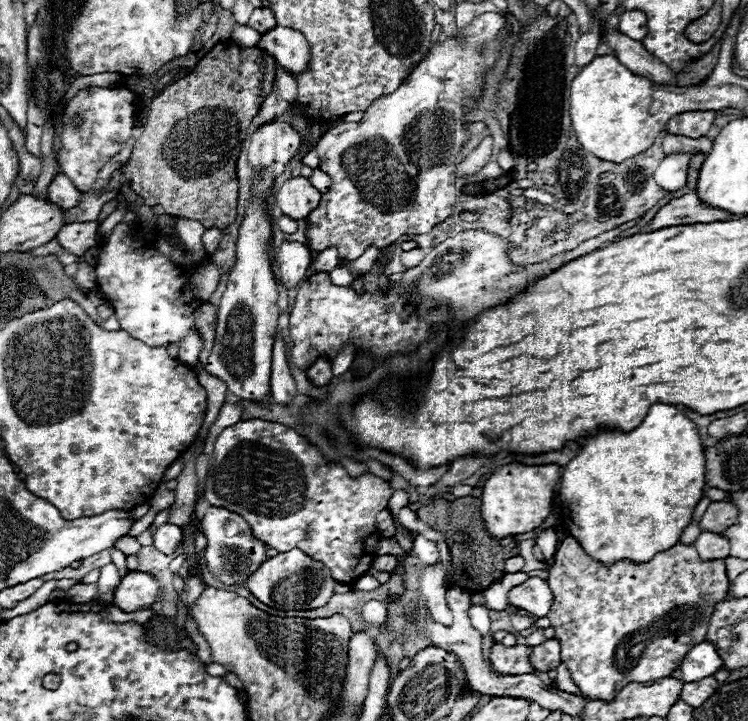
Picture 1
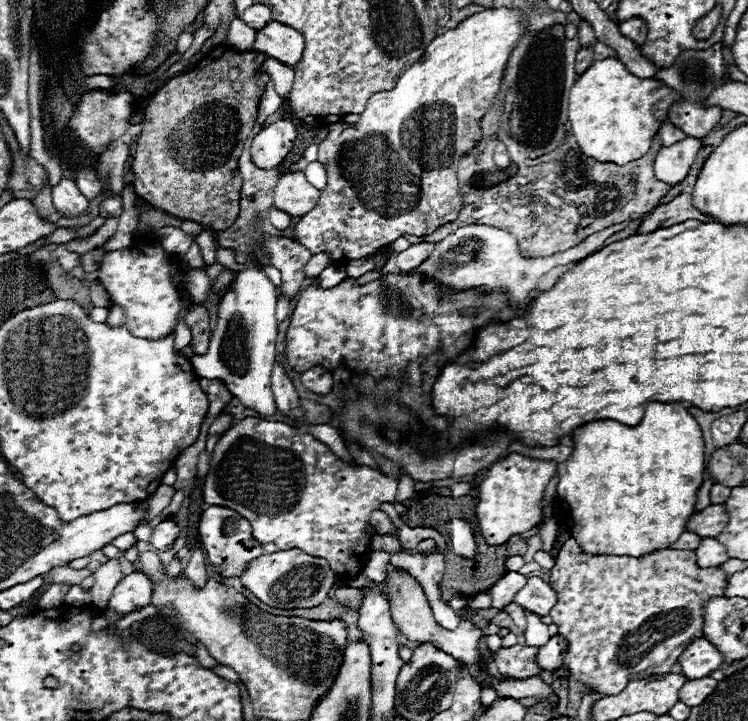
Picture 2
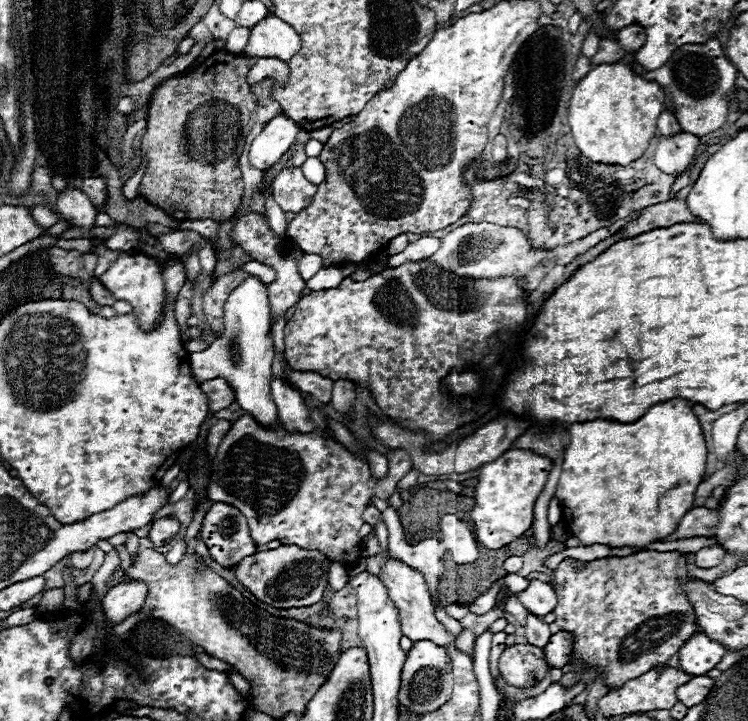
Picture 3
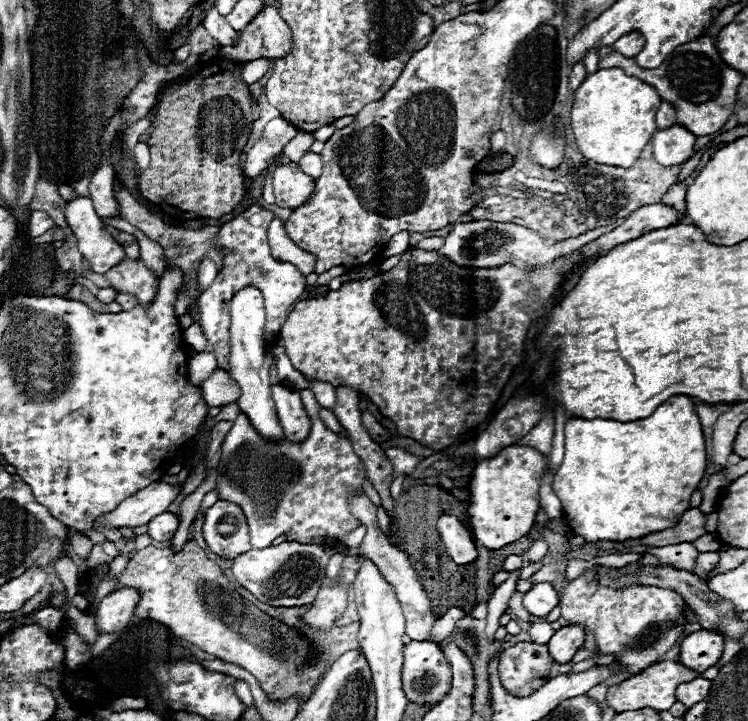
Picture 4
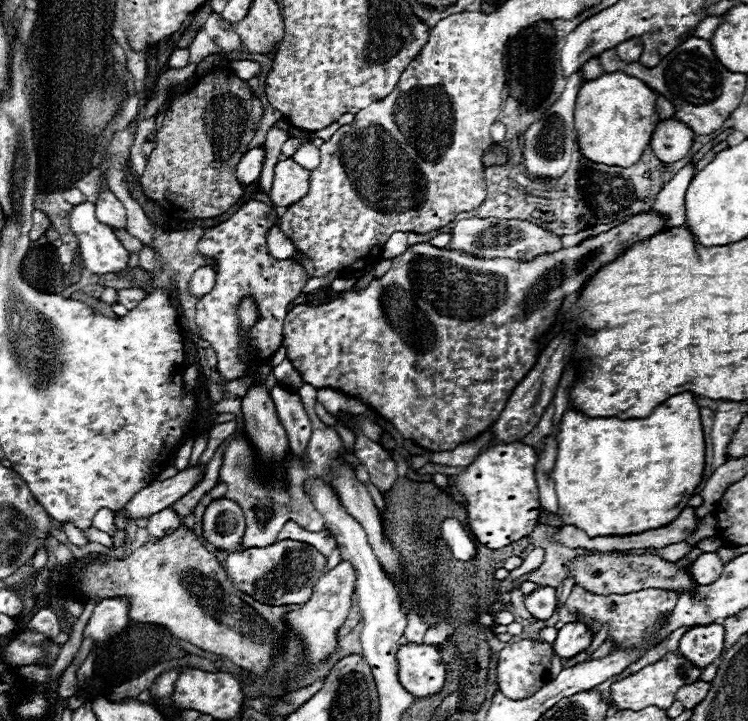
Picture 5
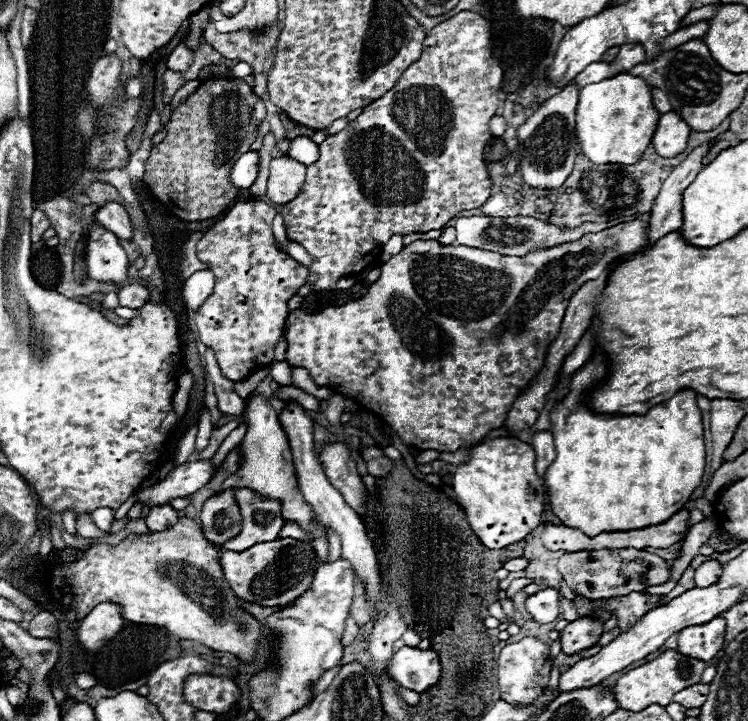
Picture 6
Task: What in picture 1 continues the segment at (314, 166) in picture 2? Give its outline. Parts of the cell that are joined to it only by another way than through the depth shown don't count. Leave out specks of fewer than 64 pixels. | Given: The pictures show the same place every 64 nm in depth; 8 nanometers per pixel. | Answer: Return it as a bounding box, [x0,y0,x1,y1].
[310,168,332,194]

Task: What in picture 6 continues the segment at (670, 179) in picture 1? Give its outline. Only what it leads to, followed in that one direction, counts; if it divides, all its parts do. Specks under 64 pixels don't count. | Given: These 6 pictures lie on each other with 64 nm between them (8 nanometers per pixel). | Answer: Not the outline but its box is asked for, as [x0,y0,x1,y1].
[650,112,692,158]

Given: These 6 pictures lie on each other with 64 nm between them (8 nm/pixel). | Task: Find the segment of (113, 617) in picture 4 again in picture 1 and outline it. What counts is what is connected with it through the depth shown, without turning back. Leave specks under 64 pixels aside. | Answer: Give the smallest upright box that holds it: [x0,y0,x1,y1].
[114,572,160,612]

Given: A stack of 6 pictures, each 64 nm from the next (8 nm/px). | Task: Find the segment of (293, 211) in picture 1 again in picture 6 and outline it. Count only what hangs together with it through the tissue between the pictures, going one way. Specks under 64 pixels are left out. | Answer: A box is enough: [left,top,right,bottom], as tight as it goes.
[266,156,306,204]

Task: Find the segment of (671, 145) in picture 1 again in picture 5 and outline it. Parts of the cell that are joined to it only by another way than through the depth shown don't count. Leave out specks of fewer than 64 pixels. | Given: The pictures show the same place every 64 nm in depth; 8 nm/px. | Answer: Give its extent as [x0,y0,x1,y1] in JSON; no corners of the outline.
[656,96,674,120]

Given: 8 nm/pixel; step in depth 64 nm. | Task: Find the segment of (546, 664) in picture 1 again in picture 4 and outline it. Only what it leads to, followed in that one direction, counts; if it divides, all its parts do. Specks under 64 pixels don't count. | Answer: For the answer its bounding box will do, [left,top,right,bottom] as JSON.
[546,621,586,664]

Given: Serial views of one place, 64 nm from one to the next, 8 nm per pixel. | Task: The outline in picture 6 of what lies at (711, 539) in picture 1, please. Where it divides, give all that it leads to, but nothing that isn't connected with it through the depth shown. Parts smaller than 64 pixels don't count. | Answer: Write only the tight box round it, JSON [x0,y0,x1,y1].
[694,560,722,588]

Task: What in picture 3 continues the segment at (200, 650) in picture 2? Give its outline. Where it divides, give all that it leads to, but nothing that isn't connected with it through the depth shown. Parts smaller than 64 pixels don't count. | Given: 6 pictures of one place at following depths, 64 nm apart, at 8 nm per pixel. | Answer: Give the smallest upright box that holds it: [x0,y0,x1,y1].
[196,654,234,672]

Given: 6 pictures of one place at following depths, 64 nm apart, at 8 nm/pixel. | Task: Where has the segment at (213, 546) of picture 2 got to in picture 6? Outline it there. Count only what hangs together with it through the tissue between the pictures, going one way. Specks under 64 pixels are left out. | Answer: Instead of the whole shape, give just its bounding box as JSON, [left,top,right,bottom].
[200,490,242,546]

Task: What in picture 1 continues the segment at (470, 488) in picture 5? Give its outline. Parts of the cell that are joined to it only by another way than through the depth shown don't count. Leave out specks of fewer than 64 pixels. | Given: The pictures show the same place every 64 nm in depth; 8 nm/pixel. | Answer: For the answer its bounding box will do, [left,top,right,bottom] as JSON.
[482,464,560,538]

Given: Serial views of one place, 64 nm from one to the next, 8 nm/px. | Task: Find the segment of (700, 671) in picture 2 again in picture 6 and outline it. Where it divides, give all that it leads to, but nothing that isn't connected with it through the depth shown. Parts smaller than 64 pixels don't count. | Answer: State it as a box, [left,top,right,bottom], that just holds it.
[678,616,726,664]

